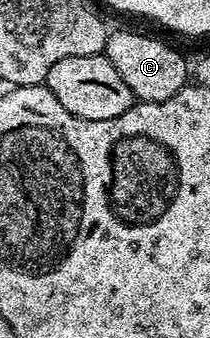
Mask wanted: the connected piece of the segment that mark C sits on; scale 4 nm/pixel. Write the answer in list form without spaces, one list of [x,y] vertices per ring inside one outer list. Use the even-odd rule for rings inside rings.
[[[112,29],[107,36],[105,57],[121,75],[121,80],[140,102],[160,102],[173,96],[188,85],[187,62],[167,42],[151,34],[138,34],[135,30]]]

